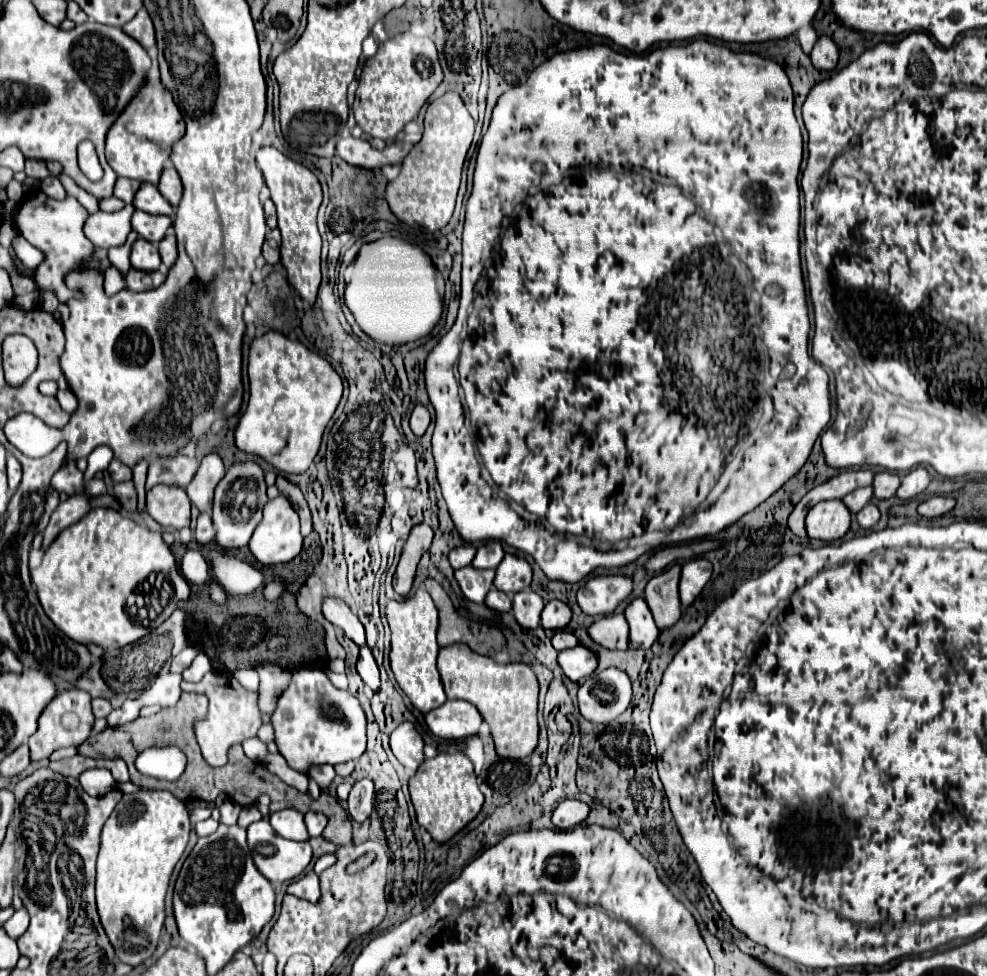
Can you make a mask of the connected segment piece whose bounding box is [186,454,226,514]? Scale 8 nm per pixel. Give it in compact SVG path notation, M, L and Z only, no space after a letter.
M208 454L204 456L196 476L188 484L188 496L196 504L200 512L212 512L212 498L214 498L214 488L216 484L224 478L224 464L218 454Z

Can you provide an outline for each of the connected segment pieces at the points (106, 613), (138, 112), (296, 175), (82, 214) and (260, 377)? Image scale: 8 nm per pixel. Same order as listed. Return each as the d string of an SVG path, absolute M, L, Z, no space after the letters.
M92 508L82 520L76 524L68 526L62 530L52 544L46 548L42 564L32 570L32 582L38 592L38 600L46 612L46 616L60 628L68 638L88 644L94 642L102 648L122 648L126 644L132 644L140 640L154 630L154 626L160 626L164 618L156 618L148 627L132 624L132 618L128 614L128 608L124 600L128 600L128 592L136 588L136 584L144 582L152 572L170 576L172 572L176 574L174 578L180 578L178 564L174 554L170 552L168 544L162 540L160 532L152 532L146 526L134 522L132 518L126 518L118 510L112 508Z
M146 78L140 94L136 94L124 112L116 118L116 124L112 124L112 130L108 130L104 148L106 148L106 160L114 168L118 176L140 180L140 182L152 182L158 184L160 172L164 170L164 162L170 156L172 144L176 144L184 136L184 118L176 102L172 100L172 94L164 88L160 80Z
M266 146L256 150L256 162L258 168L264 174L266 186L270 188L270 198L276 204L278 210L278 228L282 232L282 258L288 272L290 286L298 292L302 300L306 300L310 306L316 302L318 286L322 280L320 274L320 250L322 250L322 238L316 226L316 214L322 204L322 188L318 178L302 164L296 164L288 156L280 154L276 148Z
M42 190L24 194L22 202L14 210L14 224L18 234L24 236L34 248L44 252L44 260L34 270L34 280L38 284L38 290L54 292L60 304L72 298L82 298L82 292L68 288L64 284L64 278L68 272L80 270L82 262L94 254L94 244L82 232L86 218L88 218L88 210L76 198L68 196L64 200L52 200L44 196Z
M266 332L264 336L252 340L248 354L248 378L250 378L248 406L242 412L238 426L234 428L234 442L238 450L260 456L276 470L286 474L306 472L320 448L324 428L330 422L342 398L342 378L322 356L308 350L298 340L288 340L280 332Z

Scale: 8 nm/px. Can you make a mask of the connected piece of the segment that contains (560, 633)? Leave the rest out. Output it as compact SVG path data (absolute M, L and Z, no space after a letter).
M556 630L554 636L552 636L552 646L560 652L560 650L568 650L568 648L574 648L578 646L578 638L568 632L568 630Z

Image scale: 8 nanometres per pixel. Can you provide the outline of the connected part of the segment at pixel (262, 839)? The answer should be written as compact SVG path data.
M268 820L252 822L248 826L248 846L256 868L270 882L294 880L312 860L312 848L308 840L292 842L280 838Z

